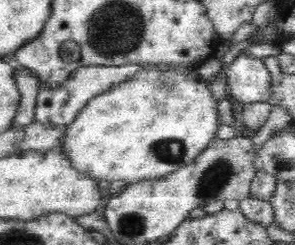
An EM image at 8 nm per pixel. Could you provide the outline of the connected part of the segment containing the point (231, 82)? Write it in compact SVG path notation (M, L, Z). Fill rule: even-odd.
M241 52L225 69L228 96L244 104L272 103L274 98L272 74L266 64Z

